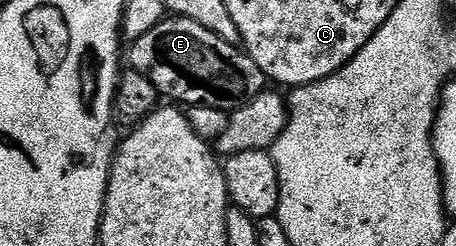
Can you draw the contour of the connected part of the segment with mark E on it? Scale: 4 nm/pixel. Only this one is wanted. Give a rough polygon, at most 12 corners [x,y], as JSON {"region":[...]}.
{"region":[[179,16],[126,58],[165,99],[231,112],[266,89],[240,46]]}

